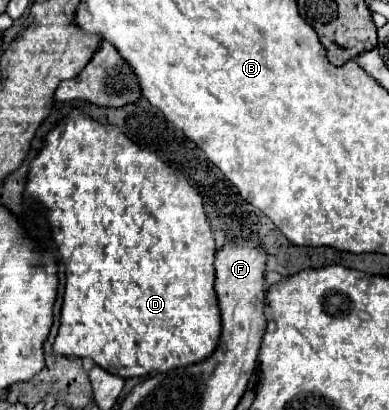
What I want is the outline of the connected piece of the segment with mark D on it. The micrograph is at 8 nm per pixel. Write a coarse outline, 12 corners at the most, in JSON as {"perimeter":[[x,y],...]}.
{"perimeter":[[76,112],[30,164],[66,266],[54,352],[206,360],[200,194]]}

